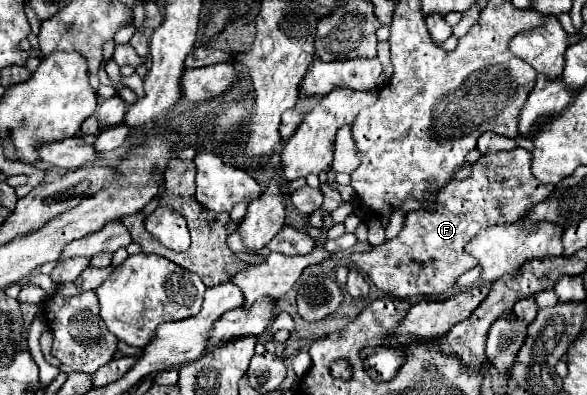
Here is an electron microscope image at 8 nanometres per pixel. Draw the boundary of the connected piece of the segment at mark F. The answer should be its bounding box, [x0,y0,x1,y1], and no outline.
[349,148,553,300]

